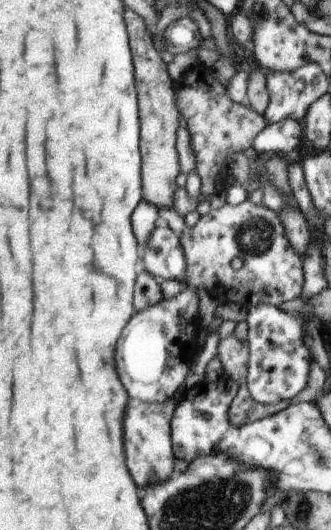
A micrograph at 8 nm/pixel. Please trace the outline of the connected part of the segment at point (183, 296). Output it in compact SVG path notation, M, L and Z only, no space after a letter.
M183 287L175 297L159 301L143 313L137 313L123 327L115 347L115 369L121 385L131 399L141 403L165 403L179 389L191 369L191 357L195 353L201 319L197 315L195 289Z

